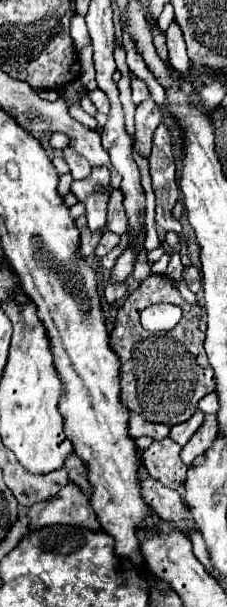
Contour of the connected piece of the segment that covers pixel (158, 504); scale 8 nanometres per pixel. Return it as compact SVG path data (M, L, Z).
M141 461L139 465L139 487L141 487L141 495L145 499L145 503L155 511L161 513L163 519L175 523L177 529L181 529L183 533L187 533L189 527L195 527L195 521L187 509L187 505L181 501L181 495L165 485L161 485L159 481L153 481L147 475L147 469Z

